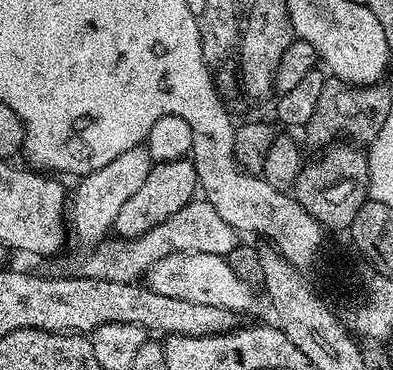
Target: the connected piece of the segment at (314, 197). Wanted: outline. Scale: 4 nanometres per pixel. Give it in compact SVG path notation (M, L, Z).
M332 144L320 154L323 155L316 162L308 161L304 165L295 181L293 196L320 226L328 231L346 231L353 224L353 216L369 201L367 155L355 144Z

